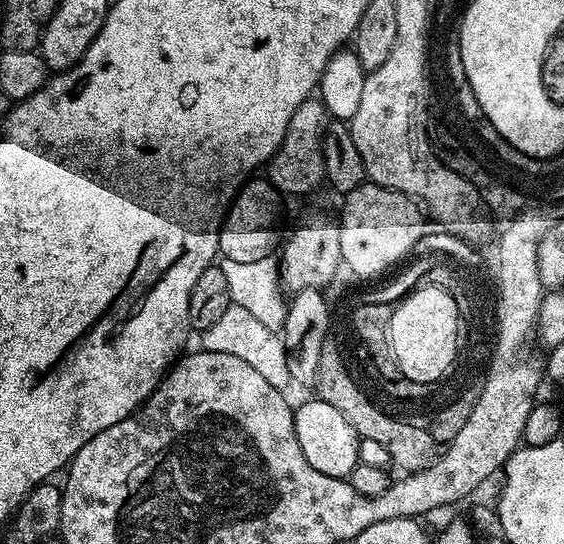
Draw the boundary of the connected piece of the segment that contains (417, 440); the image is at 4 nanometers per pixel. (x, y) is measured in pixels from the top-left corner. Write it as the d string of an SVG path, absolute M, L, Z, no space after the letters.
M327 340L323 344L323 352L319 352L319 368L315 379L316 386L316 397L320 401L331 404L331 408L337 409L347 419L347 424L351 424L351 428L355 428L358 439L382 446L389 453L390 460L401 469L401 472L416 472L430 465L431 459L434 457L432 433L423 428L414 428L411 424L403 424L403 420L394 418L392 413L385 411L384 414L353 383L353 378L349 375L344 360L341 359L341 350L333 343L333 340Z

